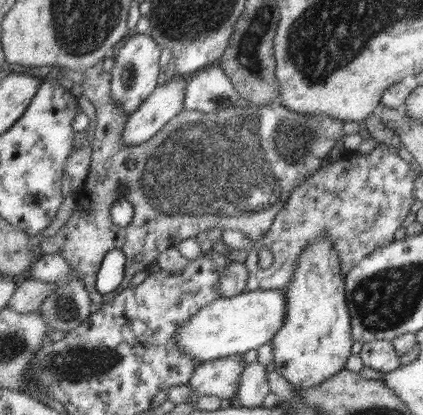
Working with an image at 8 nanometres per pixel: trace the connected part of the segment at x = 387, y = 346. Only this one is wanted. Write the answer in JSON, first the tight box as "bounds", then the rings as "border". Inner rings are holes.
{"bounds":[358,339,401,372],"border":[[[374,339],[363,343],[358,355],[366,367],[378,372],[392,372],[401,365],[400,357],[396,354],[393,344],[387,340]]]}

